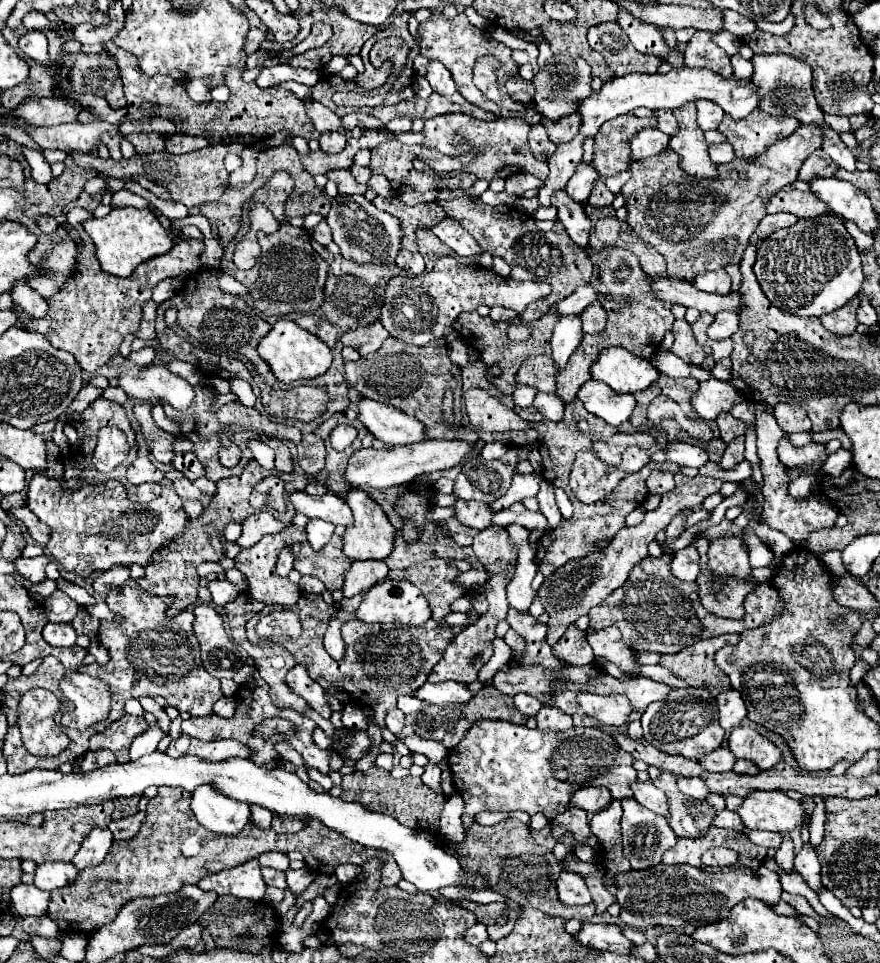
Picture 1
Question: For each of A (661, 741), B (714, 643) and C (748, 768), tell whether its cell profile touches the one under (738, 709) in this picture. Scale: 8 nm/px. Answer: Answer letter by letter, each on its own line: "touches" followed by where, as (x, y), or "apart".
A: touches (717, 716)
B: touches (722, 691)
C: apart

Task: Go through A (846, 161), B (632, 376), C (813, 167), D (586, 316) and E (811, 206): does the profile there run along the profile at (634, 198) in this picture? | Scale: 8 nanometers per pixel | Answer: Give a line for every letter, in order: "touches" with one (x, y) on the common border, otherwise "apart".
A: touches (823, 138)
B: apart
C: touches (805, 160)
D: apart
E: touches (774, 194)

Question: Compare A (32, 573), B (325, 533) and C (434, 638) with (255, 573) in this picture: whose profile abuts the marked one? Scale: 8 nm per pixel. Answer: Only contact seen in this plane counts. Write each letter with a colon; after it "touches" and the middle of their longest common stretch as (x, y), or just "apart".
A: apart
B: touches (305, 533)
C: touches (297, 600)

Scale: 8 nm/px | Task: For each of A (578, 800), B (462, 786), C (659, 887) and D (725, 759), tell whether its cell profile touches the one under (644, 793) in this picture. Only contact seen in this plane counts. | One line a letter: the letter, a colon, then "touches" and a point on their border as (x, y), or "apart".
A: apart
B: touches (629, 786)
C: apart
D: apart

